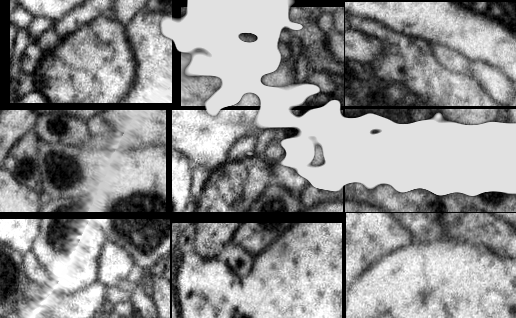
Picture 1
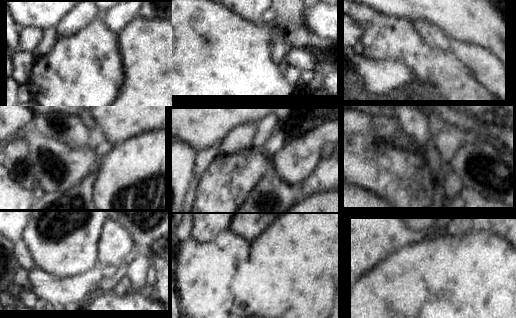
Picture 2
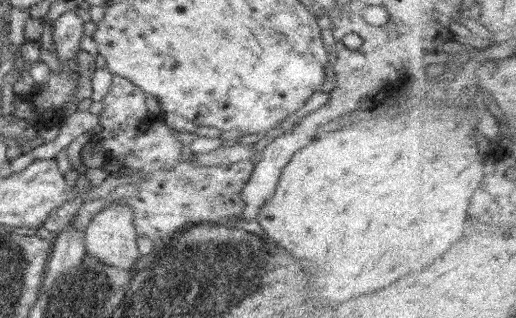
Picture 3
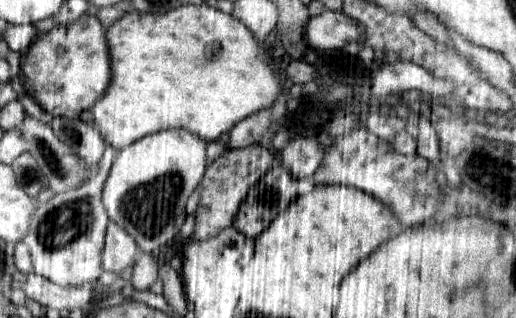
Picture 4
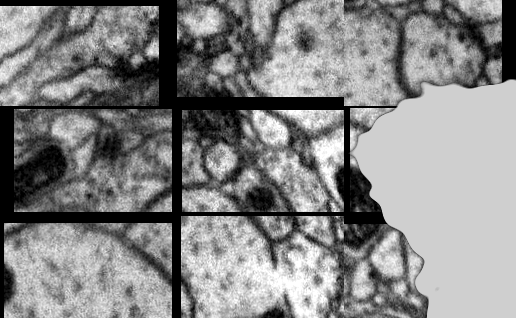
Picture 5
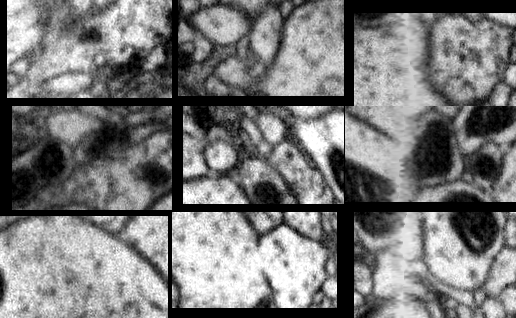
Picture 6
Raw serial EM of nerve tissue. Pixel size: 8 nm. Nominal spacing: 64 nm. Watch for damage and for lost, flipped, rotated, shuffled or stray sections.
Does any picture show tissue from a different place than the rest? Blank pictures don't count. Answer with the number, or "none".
3

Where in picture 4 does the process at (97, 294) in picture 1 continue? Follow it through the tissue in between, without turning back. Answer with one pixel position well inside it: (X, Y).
(48, 295)

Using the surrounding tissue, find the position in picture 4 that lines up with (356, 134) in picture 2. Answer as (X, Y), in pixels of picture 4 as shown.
(359, 139)

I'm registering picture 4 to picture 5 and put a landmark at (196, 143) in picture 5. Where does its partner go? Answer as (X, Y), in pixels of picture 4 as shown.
(328, 139)

